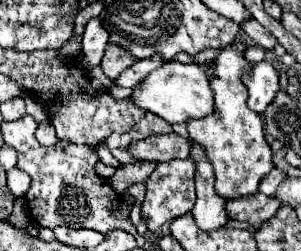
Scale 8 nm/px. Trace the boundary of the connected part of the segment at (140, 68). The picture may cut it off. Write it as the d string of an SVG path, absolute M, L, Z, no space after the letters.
M148 57L148 59L136 61L136 63L132 63L126 71L122 71L120 77L118 77L114 83L116 83L118 87L130 87L130 89L134 89L140 81L144 81L144 77L146 77L152 69L158 69L162 63L164 63L162 57Z

